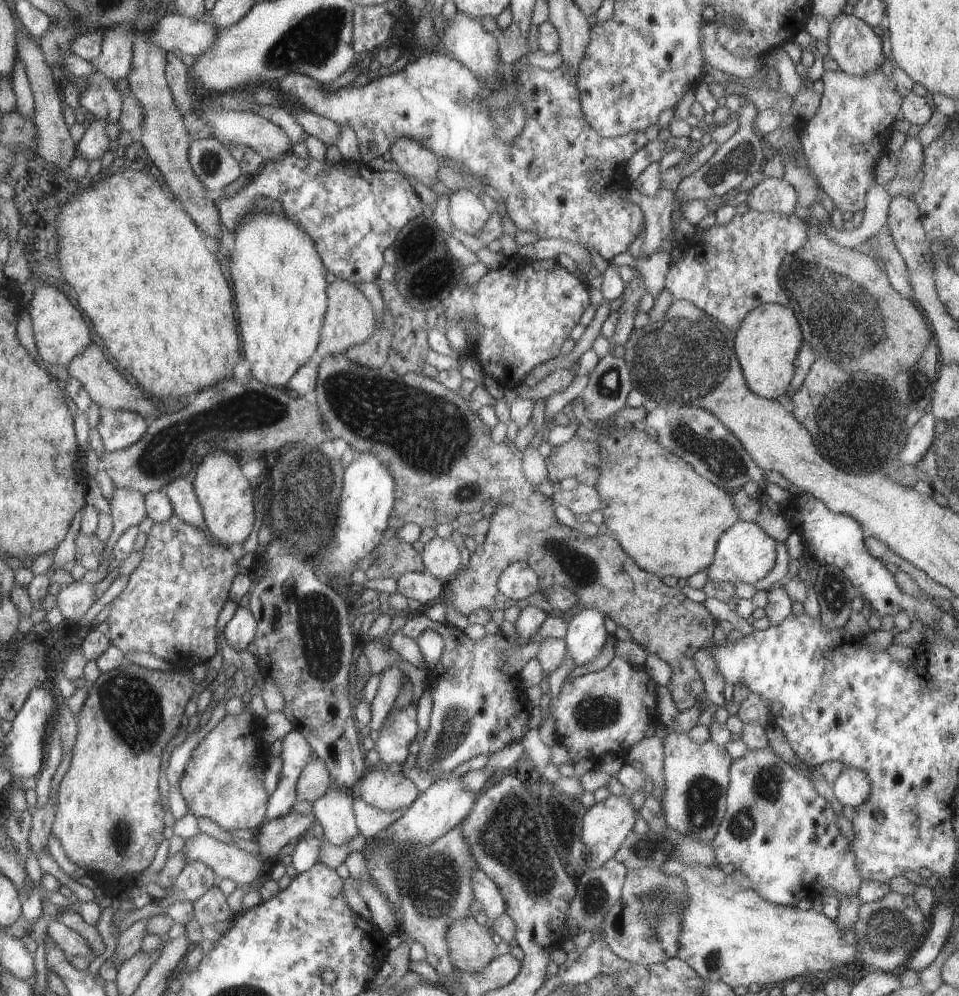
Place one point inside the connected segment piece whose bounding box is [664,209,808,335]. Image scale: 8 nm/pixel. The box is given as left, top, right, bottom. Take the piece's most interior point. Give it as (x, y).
(726, 271)

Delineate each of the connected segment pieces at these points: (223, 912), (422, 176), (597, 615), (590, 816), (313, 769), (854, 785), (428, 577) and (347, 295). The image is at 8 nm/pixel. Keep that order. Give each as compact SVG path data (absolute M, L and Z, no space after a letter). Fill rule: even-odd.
M219 881L211 886L204 895L193 902L195 915L193 917L200 926L214 925L216 922L230 920L232 910L226 901L226 896L218 887Z
M400 137L391 147L391 158L398 164L406 177L420 180L431 188L438 179L441 167L439 158L414 139Z
M598 609L575 610L570 616L567 635L563 638L567 644L567 654L576 666L590 664L606 642L606 616Z
M610 794L605 801L596 802L588 808L584 815L582 842L587 848L586 851L590 852L590 858L586 860L583 868L595 869L610 860L618 852L618 847L625 841L629 832L633 830L632 828L634 828L638 818L639 812L626 794Z
M315 752L315 757L305 766L297 780L297 800L313 804L327 793L332 782L324 761Z
M846 767L831 787L843 806L860 806L871 791L871 780L862 769Z
M427 570L421 573L411 572L403 574L397 580L397 592L413 598L422 604L422 607L439 602L442 598L445 582L436 578Z
M337 278L328 284L327 295L329 303L317 346L317 352L322 358L345 353L350 347L365 343L376 330L372 304L356 284Z

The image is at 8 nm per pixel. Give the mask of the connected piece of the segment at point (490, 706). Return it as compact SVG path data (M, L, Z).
M527 606L521 609L520 615L514 623L516 635L500 630L495 634L486 635L480 641L474 641L466 635L466 632L459 630L454 625L445 623L437 623L426 617L423 610L414 612L412 618L406 621L406 624L400 629L410 639L417 638L428 629L435 630L443 638L444 650L442 656L433 665L424 663L423 669L426 668L427 687L432 696L432 711L429 722L429 728L425 732L425 738L420 743L420 752L416 750L417 761L414 763L421 769L427 770L433 775L447 773L453 768L464 764L467 760L472 760L480 754L492 755L502 750L512 742L519 742L523 736L530 730L528 722L530 722L530 710L534 707L527 699L525 688L521 684L519 676L520 669L515 668L514 675L509 671L509 666L503 657L503 654L515 647L523 647L530 643L532 636L540 630L540 626L548 618L542 609L538 607Z

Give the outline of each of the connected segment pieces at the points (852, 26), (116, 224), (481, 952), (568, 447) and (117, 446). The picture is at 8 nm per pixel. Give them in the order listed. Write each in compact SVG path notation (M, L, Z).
M846 13L836 15L829 22L829 37L826 40L830 48L830 56L838 63L838 70L845 72L846 74L855 77L865 77L867 74L880 69L882 66L885 56L882 52L881 37L874 33L873 28L869 24L866 24L866 22L860 20L857 16L847 15Z
M127 170L115 175L102 175L92 181L83 182L82 190L66 205L59 209L59 214L54 218L59 232L59 248L57 258L61 273L68 284L76 291L78 302L84 314L94 324L94 330L102 338L112 358L118 362L120 369L134 377L134 380L144 392L154 400L161 402L163 398L192 399L197 392L208 387L213 387L226 379L233 377L234 366L242 357L239 324L234 314L235 303L232 301L232 290L218 266L218 258L206 247L200 228L193 218L184 210L178 201L158 184L158 181L144 173Z
M472 914L453 920L446 931L450 960L454 968L481 971L494 957L496 944L488 925L480 925Z
M575 434L569 442L554 447L552 454L546 458L549 479L560 483L564 478L573 476L580 486L595 487L601 465L598 442L581 440Z
M99 407L100 421L97 429L102 438L106 451L119 451L135 442L146 434L148 424L140 414L131 410L108 410Z

